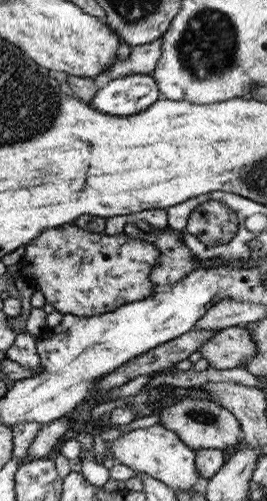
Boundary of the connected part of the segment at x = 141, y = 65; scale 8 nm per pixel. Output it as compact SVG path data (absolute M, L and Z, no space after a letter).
M159 38L153 42L132 47L127 58L115 59L104 74L107 74L111 80L129 75L149 74L155 70L161 57L161 51L163 51L161 43L162 38Z

